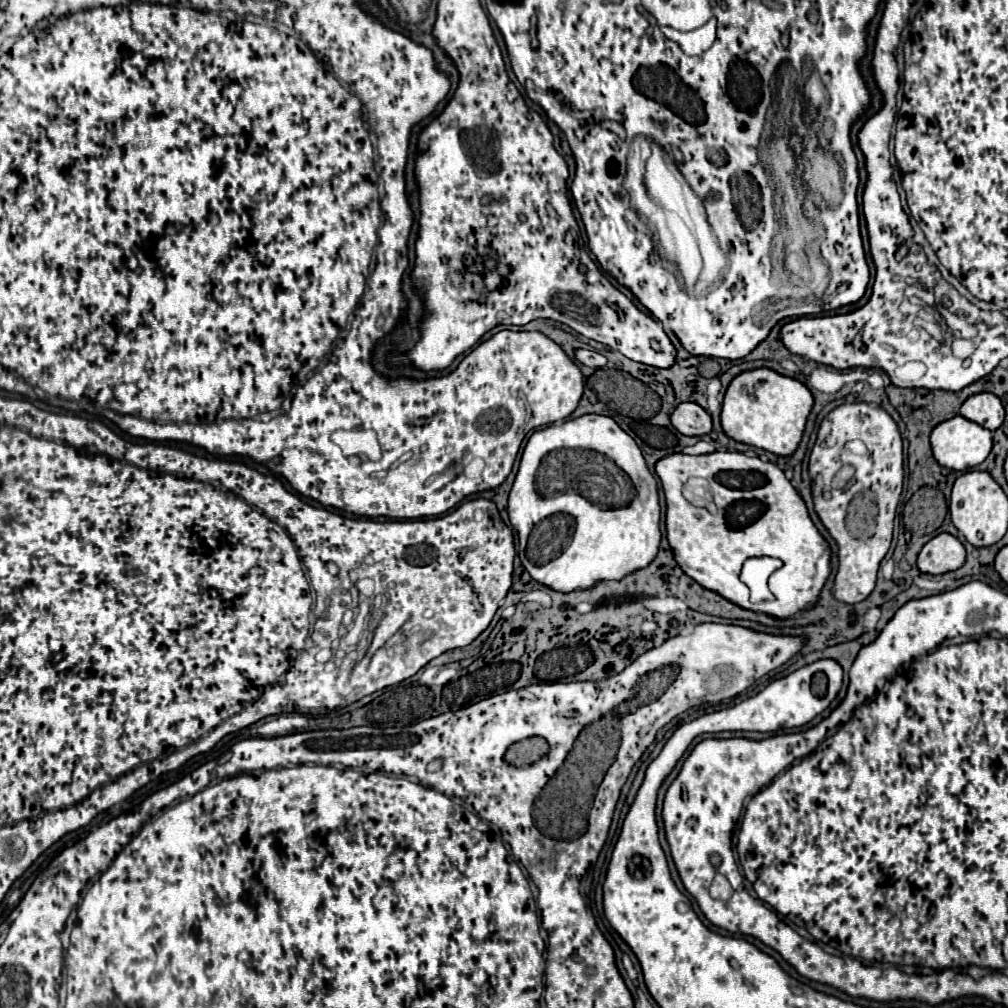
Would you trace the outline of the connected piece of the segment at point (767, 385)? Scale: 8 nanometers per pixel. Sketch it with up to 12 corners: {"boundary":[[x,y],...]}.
{"boundary":[[772,369],[724,395],[722,429],[780,457],[802,441],[812,393]]}

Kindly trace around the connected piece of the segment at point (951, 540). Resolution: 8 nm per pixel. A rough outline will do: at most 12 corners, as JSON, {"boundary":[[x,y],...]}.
{"boundary":[[940,533],[920,551],[918,569],[942,575],[966,561],[964,545]]}

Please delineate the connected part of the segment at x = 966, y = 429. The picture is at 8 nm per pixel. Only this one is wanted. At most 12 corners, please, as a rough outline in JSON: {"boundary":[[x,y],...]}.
{"boundary":[[962,415],[940,423],[936,461],[970,471],[992,451],[992,431]]}

